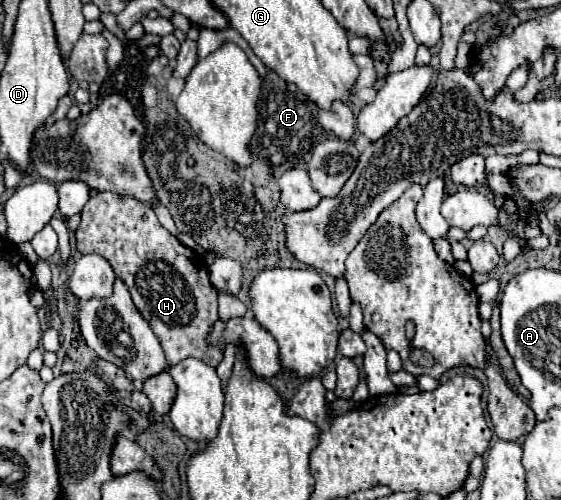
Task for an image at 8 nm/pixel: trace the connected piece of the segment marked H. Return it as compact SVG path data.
M110 191L94 193L82 209L82 221L76 231L76 249L82 255L102 255L112 265L114 273L126 283L134 305L160 339L168 365L176 365L186 357L196 357L212 367L222 361L222 351L216 345L206 343L206 333L218 319L216 289L208 279L208 265L200 253L184 247L172 233L168 233L150 207L140 205L134 197L122 197Z

